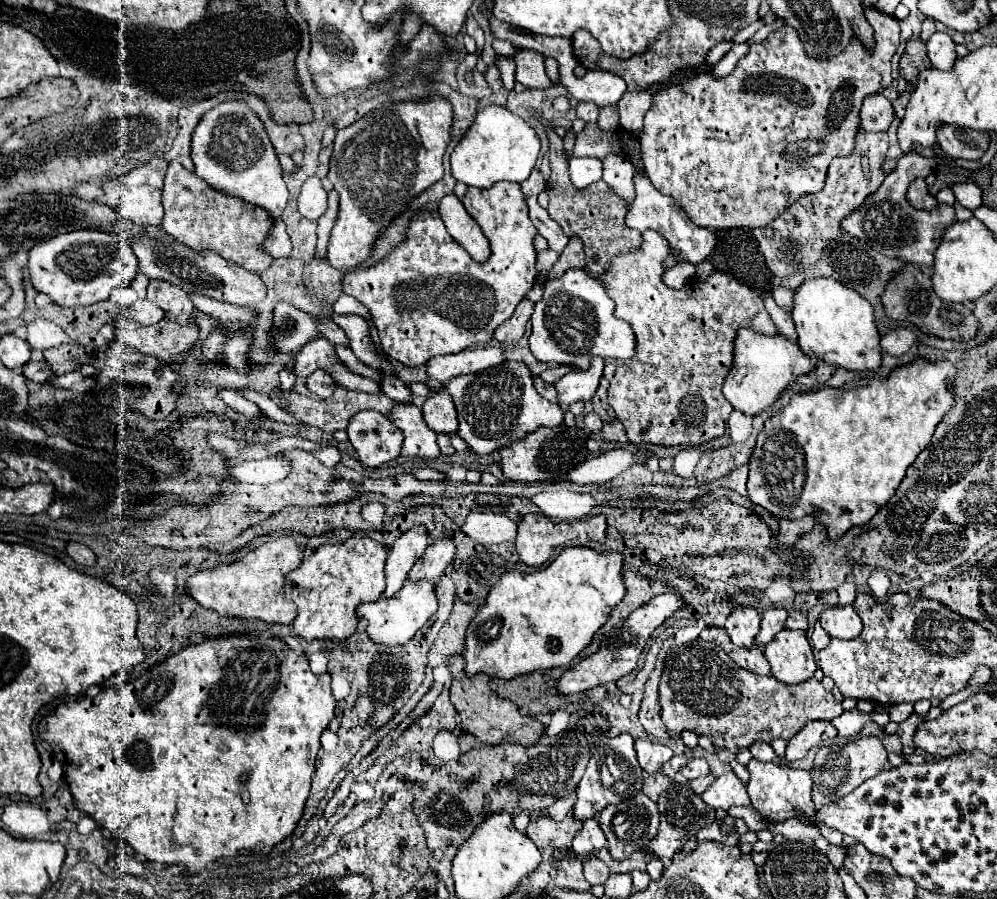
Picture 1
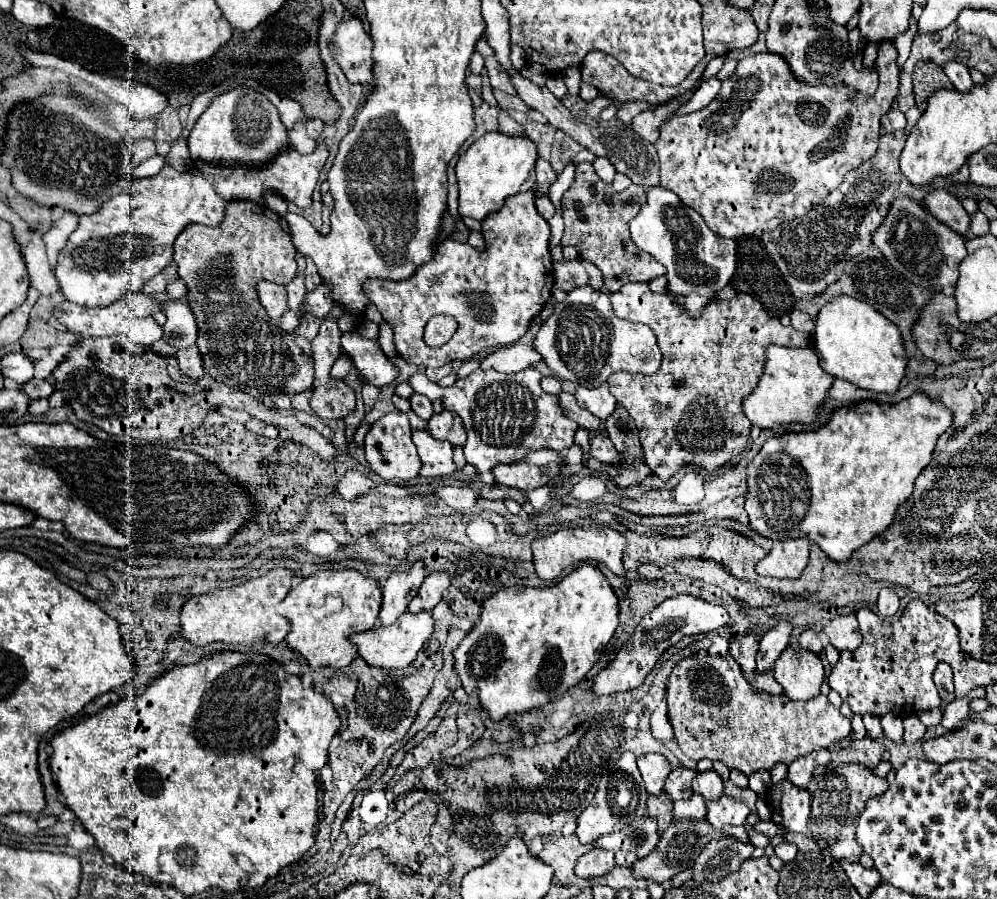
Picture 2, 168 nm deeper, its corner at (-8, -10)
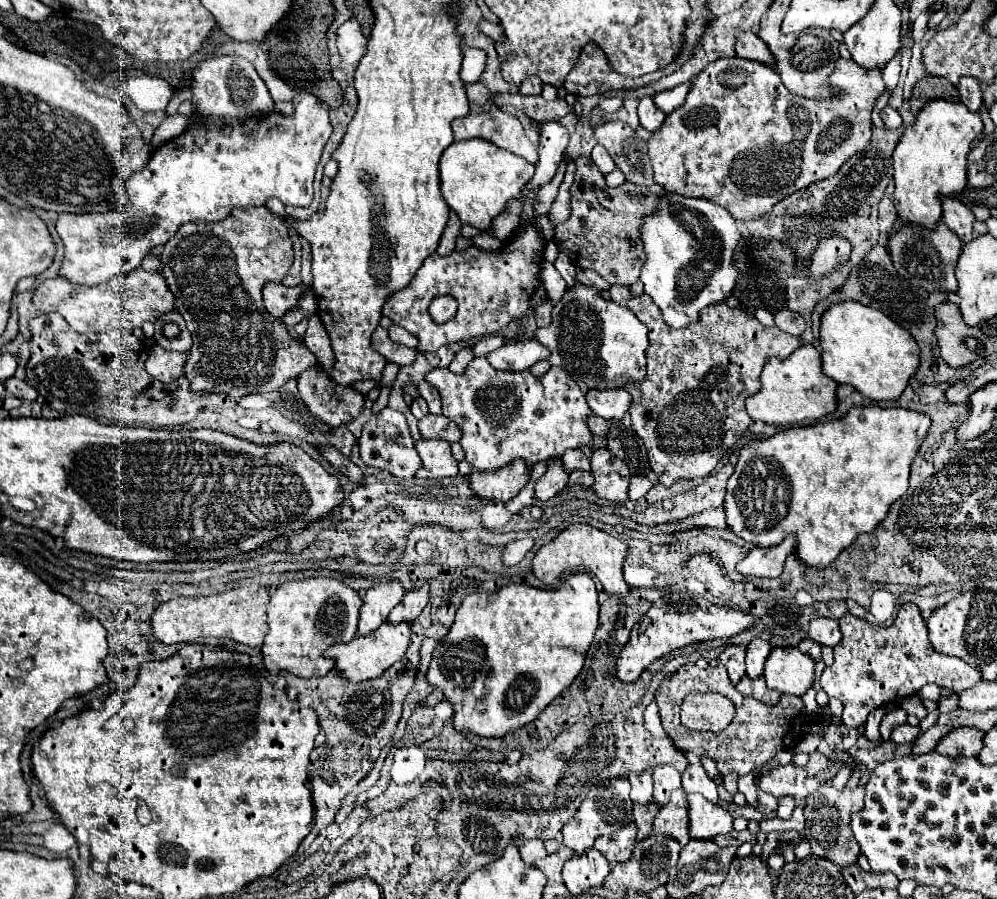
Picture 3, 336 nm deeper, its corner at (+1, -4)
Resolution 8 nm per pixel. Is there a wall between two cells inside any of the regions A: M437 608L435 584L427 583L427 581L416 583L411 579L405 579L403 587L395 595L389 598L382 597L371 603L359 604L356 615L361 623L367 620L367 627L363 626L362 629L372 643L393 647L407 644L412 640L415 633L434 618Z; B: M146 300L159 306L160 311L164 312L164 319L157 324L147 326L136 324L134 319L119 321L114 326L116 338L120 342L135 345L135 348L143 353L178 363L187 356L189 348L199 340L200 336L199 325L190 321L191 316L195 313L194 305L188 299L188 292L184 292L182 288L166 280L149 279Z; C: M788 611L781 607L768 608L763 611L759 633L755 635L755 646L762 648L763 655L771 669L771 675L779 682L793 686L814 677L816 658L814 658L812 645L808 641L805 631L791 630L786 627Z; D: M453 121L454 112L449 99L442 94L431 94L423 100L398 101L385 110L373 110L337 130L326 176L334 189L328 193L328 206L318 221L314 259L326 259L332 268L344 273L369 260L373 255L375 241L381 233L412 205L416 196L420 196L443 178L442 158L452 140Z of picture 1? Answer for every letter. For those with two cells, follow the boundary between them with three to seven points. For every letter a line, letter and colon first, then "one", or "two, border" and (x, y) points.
A: one
B: two, border (164, 319), (169, 319), (179, 324), (190, 321)
C: two, border (786, 627), (781, 629), (763, 648)
D: two, border (334, 188), (339, 196), (338, 211), (330, 229), (326, 245), (326, 258)

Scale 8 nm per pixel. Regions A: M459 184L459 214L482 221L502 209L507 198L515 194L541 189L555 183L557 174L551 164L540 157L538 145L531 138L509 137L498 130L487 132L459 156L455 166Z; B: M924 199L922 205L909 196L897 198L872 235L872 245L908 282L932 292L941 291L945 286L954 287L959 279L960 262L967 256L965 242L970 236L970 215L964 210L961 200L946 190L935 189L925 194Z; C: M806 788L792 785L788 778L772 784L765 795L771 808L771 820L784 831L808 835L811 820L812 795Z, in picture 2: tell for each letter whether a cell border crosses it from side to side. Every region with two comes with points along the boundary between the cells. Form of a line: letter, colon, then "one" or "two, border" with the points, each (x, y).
A: two, border (540, 157), (535, 162), (535, 182), (533, 184), (535, 188)
B: two, border (923, 205), (936, 219), (966, 238)
C: one

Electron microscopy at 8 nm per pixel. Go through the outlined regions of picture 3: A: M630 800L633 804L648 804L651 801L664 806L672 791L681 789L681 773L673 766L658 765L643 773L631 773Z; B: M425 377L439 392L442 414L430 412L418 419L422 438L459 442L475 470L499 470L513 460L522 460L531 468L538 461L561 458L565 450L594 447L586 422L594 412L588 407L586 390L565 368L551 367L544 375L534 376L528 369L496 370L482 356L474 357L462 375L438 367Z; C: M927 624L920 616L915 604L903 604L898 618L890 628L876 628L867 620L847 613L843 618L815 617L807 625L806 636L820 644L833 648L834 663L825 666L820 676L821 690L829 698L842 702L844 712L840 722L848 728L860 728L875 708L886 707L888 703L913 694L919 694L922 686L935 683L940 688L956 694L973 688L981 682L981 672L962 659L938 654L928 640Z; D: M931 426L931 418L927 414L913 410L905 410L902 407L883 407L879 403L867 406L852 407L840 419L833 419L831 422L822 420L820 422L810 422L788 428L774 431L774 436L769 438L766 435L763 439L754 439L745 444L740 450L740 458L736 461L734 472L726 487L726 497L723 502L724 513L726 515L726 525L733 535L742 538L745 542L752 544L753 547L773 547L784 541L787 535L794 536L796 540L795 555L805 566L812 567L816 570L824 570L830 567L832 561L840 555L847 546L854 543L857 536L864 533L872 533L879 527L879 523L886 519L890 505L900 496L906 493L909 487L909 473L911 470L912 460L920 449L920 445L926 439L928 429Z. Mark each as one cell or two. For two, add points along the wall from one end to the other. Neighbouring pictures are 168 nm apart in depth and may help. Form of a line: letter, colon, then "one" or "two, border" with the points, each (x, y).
A: two, border (653, 769), (651, 771), (653, 800)
B: two, border (441, 415), (443, 414), (451, 419), (460, 430), (461, 436), (459, 441)
C: two, border (838, 620), (840, 638), (833, 647)
D: one

